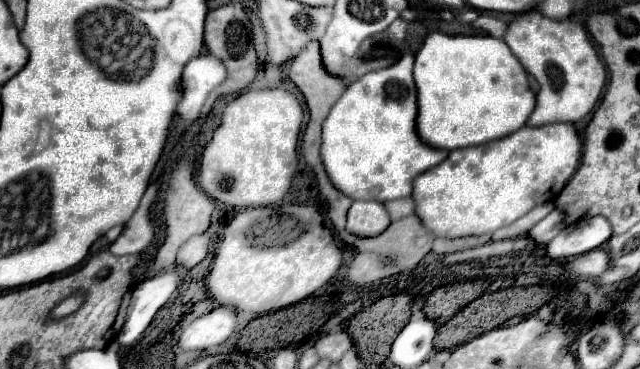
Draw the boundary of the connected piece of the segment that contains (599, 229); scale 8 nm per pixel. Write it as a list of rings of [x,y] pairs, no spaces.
[[[595,216],[581,224],[569,226],[561,234],[557,234],[547,244],[547,256],[553,260],[579,256],[583,252],[589,252],[589,250],[605,244],[609,240],[609,236],[611,236],[609,220],[603,216]]]

